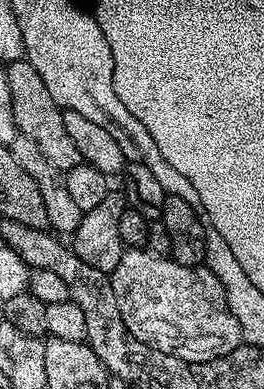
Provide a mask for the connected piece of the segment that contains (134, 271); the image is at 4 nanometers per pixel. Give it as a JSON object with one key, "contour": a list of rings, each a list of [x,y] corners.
{"contour":[[[146,247],[127,248],[121,254],[121,262],[117,262],[117,266],[109,275],[113,294],[117,294],[121,318],[133,334],[133,338],[190,364],[200,364],[228,356],[244,343],[244,332],[232,314],[231,307],[227,305],[227,291],[223,289],[223,283],[214,276],[210,267],[181,266],[170,256],[158,256],[148,252]]]}

